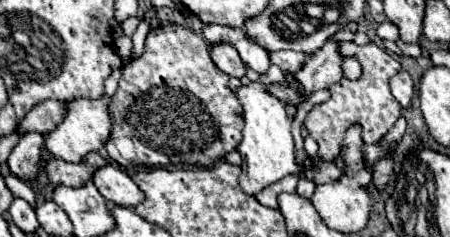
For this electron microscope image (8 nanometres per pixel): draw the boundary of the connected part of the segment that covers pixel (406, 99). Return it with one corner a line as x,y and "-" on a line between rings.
402,71
398,75
394,75
394,79
390,79
390,87
392,87
392,95
396,97
396,101
400,103
400,107
406,111
414,99
414,81
412,77

